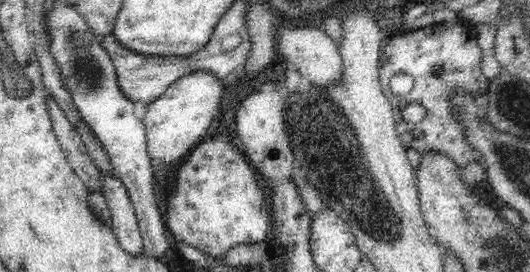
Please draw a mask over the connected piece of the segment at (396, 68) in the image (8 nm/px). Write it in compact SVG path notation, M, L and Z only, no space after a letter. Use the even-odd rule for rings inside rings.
M434 23L403 35L396 34L385 42L378 70L382 91L391 103L393 117L396 119L398 136L412 150L416 150L420 157L428 152L441 154L452 160L461 171L471 162L483 164L482 153L466 141L464 125L450 109L449 102L453 93L459 91L478 95L482 100L489 92L490 80L481 71L483 51L478 45L476 30L474 23L466 27ZM396 74L410 74L414 78L414 88L406 96L396 96L391 92L390 78ZM408 104L420 104L424 108L424 118L420 122L410 124L404 120L402 110Z

